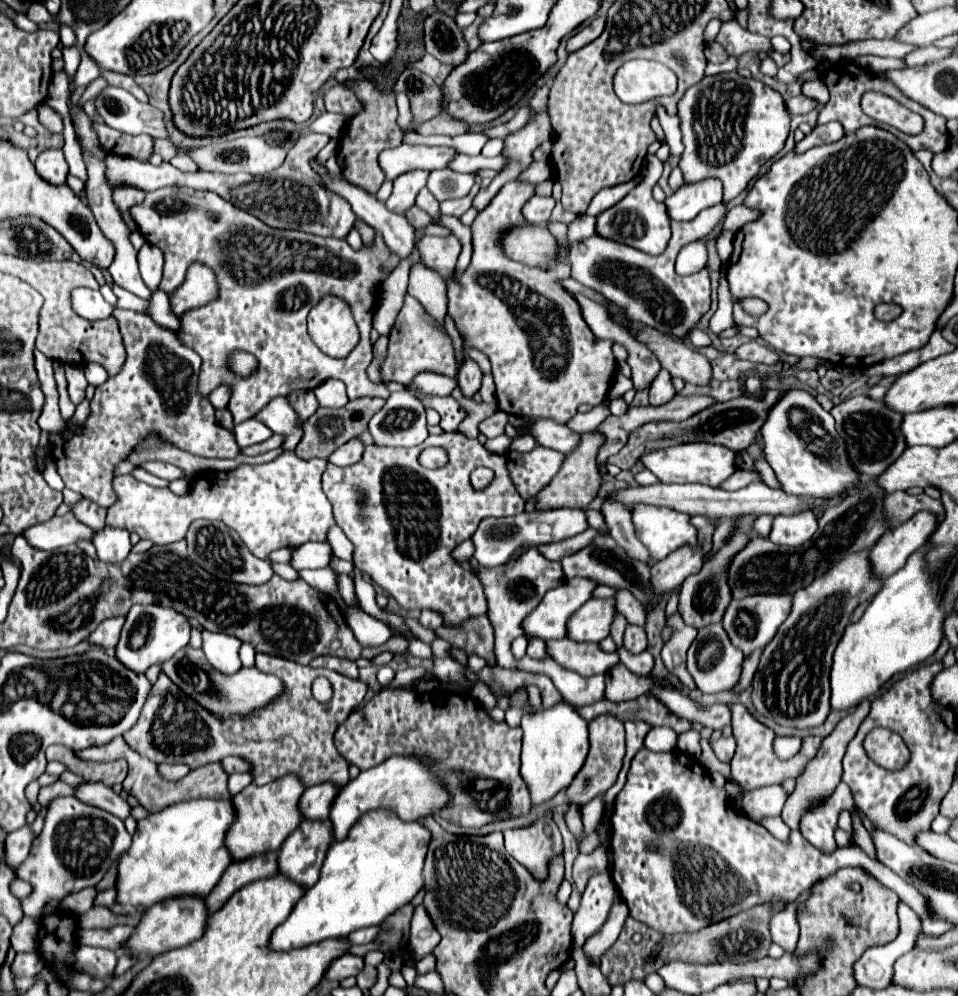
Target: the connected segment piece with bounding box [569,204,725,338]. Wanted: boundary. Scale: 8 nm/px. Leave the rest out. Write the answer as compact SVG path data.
M715 204L699 212L699 216L695 220L689 220L687 224L671 222L673 234L667 250L661 256L649 256L631 246L603 240L601 236L591 236L585 242L575 242L571 244L569 252L571 278L601 292L607 300L623 308L631 320L677 338L687 338L687 334L699 324L699 320L711 306L711 284L707 268L701 268L691 276L679 276L675 272L675 258L683 246L703 240L707 234L711 234L723 216L725 206Z

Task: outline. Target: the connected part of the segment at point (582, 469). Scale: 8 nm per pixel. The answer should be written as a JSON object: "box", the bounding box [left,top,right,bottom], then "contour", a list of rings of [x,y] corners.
{"box":[535,432,603,510],"contour":[[[597,432],[581,434],[579,446],[565,456],[563,466],[557,472],[557,476],[535,498],[535,510],[553,510],[553,508],[581,508],[581,510],[585,510],[593,502],[593,498],[597,496],[597,492],[601,488],[601,474],[595,464],[599,444],[603,444],[603,436],[599,436]]]}

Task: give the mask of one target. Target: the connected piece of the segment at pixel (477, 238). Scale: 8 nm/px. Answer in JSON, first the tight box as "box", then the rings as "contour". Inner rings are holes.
{"box":[447,182,617,424],"contour":[[[507,182],[497,196],[481,210],[471,225],[473,258],[463,274],[451,274],[447,282],[447,308],[455,320],[459,332],[467,338],[467,344],[479,348],[491,360],[491,370],[497,386],[497,405],[507,414],[553,418],[559,424],[567,424],[579,404],[601,404],[607,398],[611,380],[617,372],[617,362],[611,356],[611,340],[597,338],[585,324],[579,304],[571,292],[559,282],[569,276],[569,264],[561,264],[555,272],[539,272],[539,268],[527,268],[507,260],[499,248],[495,248],[495,232],[509,228],[511,224],[523,224],[519,216],[523,204],[535,194],[535,186],[523,182]]]}

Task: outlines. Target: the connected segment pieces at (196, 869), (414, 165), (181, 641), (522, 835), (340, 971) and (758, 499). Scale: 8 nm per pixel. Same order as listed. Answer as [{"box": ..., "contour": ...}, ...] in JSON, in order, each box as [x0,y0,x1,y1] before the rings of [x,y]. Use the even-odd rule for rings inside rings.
[{"box":[117,800,237,908],"contour":[[[189,800],[189,802],[179,802],[179,804],[173,804],[173,806],[167,806],[163,808],[163,812],[155,812],[143,820],[137,822],[137,832],[133,836],[133,844],[131,848],[119,858],[119,878],[117,878],[117,902],[119,904],[135,904],[135,906],[145,906],[145,908],[151,908],[153,904],[157,904],[159,900],[167,900],[167,898],[173,898],[173,896],[181,896],[181,894],[193,894],[193,896],[207,896],[213,886],[219,882],[219,878],[223,876],[223,872],[227,870],[227,866],[233,862],[233,856],[231,852],[227,850],[225,846],[225,836],[231,828],[231,824],[235,822],[237,818],[237,812],[235,812],[235,806],[231,800]]]},{"box":[379,146,455,180],"contour":[[[397,146],[391,150],[383,150],[379,154],[379,166],[385,172],[387,180],[395,180],[397,176],[411,170],[435,170],[445,168],[453,158],[455,150],[445,146]]]},{"box":[117,604,191,672],"contour":[[[135,604],[135,608],[131,608],[131,612],[127,614],[127,622],[123,626],[123,634],[117,644],[117,658],[133,672],[145,672],[151,664],[161,664],[161,662],[173,658],[175,652],[179,652],[183,646],[189,644],[189,638],[191,638],[191,624],[183,614],[175,612],[173,608],[165,608],[165,606],[157,606],[157,604],[149,604],[149,606]],[[145,618],[147,618],[147,624],[151,624],[147,640],[141,648],[131,648],[131,642],[129,642],[131,634],[141,624],[145,624]]]},{"box":[505,814,563,882],"contour":[[[547,814],[529,828],[505,830],[505,850],[541,882],[549,874],[549,862],[563,854],[563,840],[551,814]]]},{"box":[327,954,365,980],"contour":[[[347,954],[347,956],[341,956],[337,958],[331,968],[327,970],[327,978],[331,980],[343,980],[343,978],[349,978],[349,976],[357,976],[361,970],[363,970],[365,962],[361,956],[353,956],[353,954]]]},{"box":[611,482,803,518],"contour":[[[751,482],[743,490],[737,492],[725,492],[725,490],[713,490],[711,486],[699,486],[699,484],[655,484],[655,486],[637,486],[637,488],[627,488],[621,492],[615,492],[611,496],[613,500],[623,502],[627,508],[637,502],[645,504],[655,504],[655,506],[665,506],[673,508],[677,512],[685,512],[689,516],[707,516],[707,518],[731,518],[731,516],[741,516],[741,514],[771,514],[771,516],[787,516],[787,514],[797,514],[803,512],[803,500],[795,500],[793,496],[787,496],[783,490],[773,490],[763,482]]]}]

